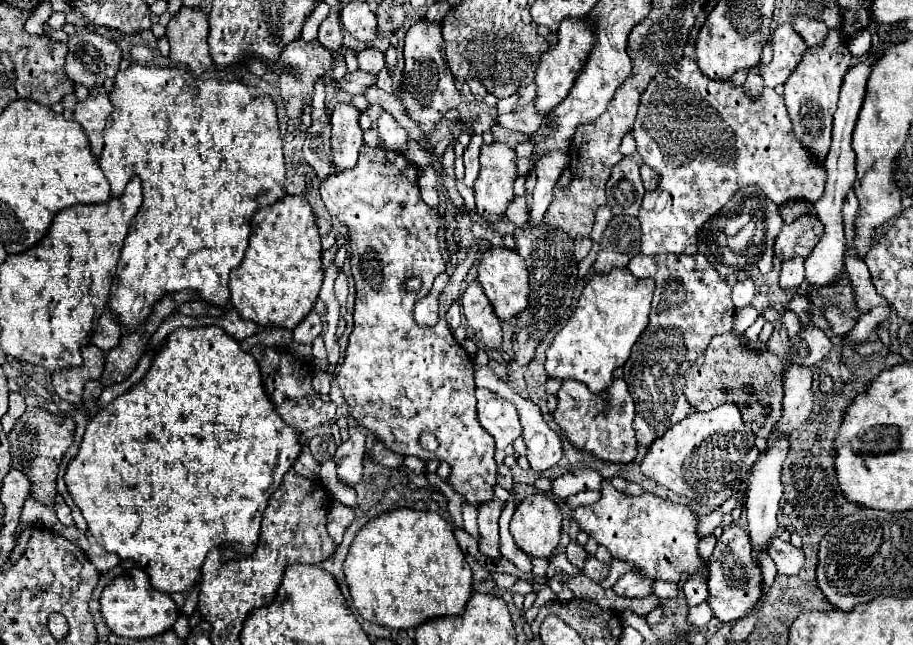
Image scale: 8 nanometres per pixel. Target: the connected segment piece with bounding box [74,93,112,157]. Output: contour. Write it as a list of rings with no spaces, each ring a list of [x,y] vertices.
[[[104,93],[90,95],[86,101],[78,101],[74,107],[74,121],[80,123],[84,133],[88,135],[94,157],[98,157],[104,149],[102,131],[104,131],[104,123],[106,123],[106,117],[110,115],[110,111],[112,111],[112,103],[110,103],[108,95],[104,95]]]

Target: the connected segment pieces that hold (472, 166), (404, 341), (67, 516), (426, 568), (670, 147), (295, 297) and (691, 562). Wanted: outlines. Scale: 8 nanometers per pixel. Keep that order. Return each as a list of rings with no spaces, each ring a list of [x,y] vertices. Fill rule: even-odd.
[[[474,133],[468,147],[464,149],[464,167],[466,167],[466,177],[464,177],[464,185],[466,187],[474,187],[476,183],[476,175],[478,175],[478,151],[482,147],[482,135]]]
[[[362,145],[360,157],[354,169],[338,175],[330,175],[320,185],[320,195],[332,217],[338,217],[350,237],[350,269],[356,281],[356,305],[354,305],[354,329],[348,337],[346,357],[340,365],[338,385],[344,391],[350,415],[360,421],[362,427],[368,427],[390,451],[398,455],[416,455],[420,459],[438,459],[446,461],[452,467],[452,479],[448,485],[470,505],[480,507],[494,497],[496,485],[496,461],[494,461],[494,439],[478,425],[476,419],[476,397],[474,397],[474,361],[458,345],[452,335],[450,325],[446,323],[446,311],[454,299],[452,293],[444,291],[440,299],[440,321],[434,327],[420,327],[412,319],[414,303],[424,297],[436,279],[444,273],[446,263],[440,255],[438,245],[438,227],[440,215],[438,209],[428,207],[420,197],[418,185],[420,169],[406,159],[404,153]],[[420,277],[422,287],[418,291],[406,291],[404,285],[408,279]],[[422,433],[434,433],[440,447],[430,453],[420,445]]]
[[[56,495],[56,515],[58,515],[58,519],[64,523],[64,525],[72,525],[74,521],[72,521],[72,511],[70,511],[70,507],[66,505],[66,501],[64,501],[64,497],[62,495]]]
[[[392,509],[368,521],[344,561],[354,607],[372,623],[410,629],[432,617],[458,615],[472,595],[472,569],[450,525],[434,511]]]
[[[680,59],[672,69],[668,71],[662,71],[654,77],[654,81],[650,81],[650,85],[646,87],[646,91],[642,93],[642,99],[640,99],[640,109],[638,109],[638,115],[636,115],[636,121],[634,121],[634,139],[636,139],[636,151],[642,155],[644,163],[650,165],[654,171],[660,173],[660,183],[654,191],[646,191],[644,195],[644,201],[642,201],[642,207],[640,207],[640,213],[638,213],[638,219],[640,219],[640,227],[642,227],[642,253],[644,255],[658,255],[658,253],[686,253],[686,255],[698,255],[698,233],[700,229],[714,217],[714,213],[718,213],[730,199],[732,195],[742,189],[742,187],[748,187],[748,185],[758,185],[764,189],[766,195],[770,195],[770,199],[778,205],[790,201],[790,199],[802,199],[802,201],[812,201],[816,203],[822,193],[824,193],[824,181],[826,181],[826,171],[818,165],[814,165],[814,161],[810,159],[810,155],[806,153],[806,149],[802,147],[802,143],[794,137],[794,131],[792,131],[792,125],[790,125],[790,119],[788,119],[788,113],[786,113],[786,105],[784,105],[784,99],[774,91],[774,89],[764,89],[764,93],[760,95],[760,99],[750,99],[746,97],[744,89],[742,87],[736,87],[730,79],[726,81],[714,81],[714,79],[708,79],[706,75],[702,75],[702,71],[698,69],[696,61],[692,59]]]
[[[284,195],[276,203],[258,209],[252,217],[250,227],[250,245],[246,249],[244,261],[230,271],[230,303],[236,307],[240,317],[256,321],[260,327],[294,329],[294,325],[298,325],[312,311],[324,279],[320,261],[322,247],[312,207],[302,195]]]
[[[610,481],[602,483],[602,497],[588,507],[572,511],[572,519],[580,525],[580,531],[588,533],[598,545],[604,545],[614,559],[632,565],[642,577],[650,581],[680,583],[682,575],[692,577],[694,573],[708,575],[708,565],[698,553],[698,521],[700,515],[688,505],[672,503],[654,493],[626,495],[618,491]]]

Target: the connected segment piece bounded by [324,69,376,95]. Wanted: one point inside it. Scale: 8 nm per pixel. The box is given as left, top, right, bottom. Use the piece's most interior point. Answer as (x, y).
(354, 83)

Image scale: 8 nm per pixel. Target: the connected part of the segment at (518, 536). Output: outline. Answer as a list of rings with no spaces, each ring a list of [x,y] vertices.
[[[526,495],[510,521],[510,533],[516,545],[534,557],[550,557],[560,543],[562,511],[548,495]]]

